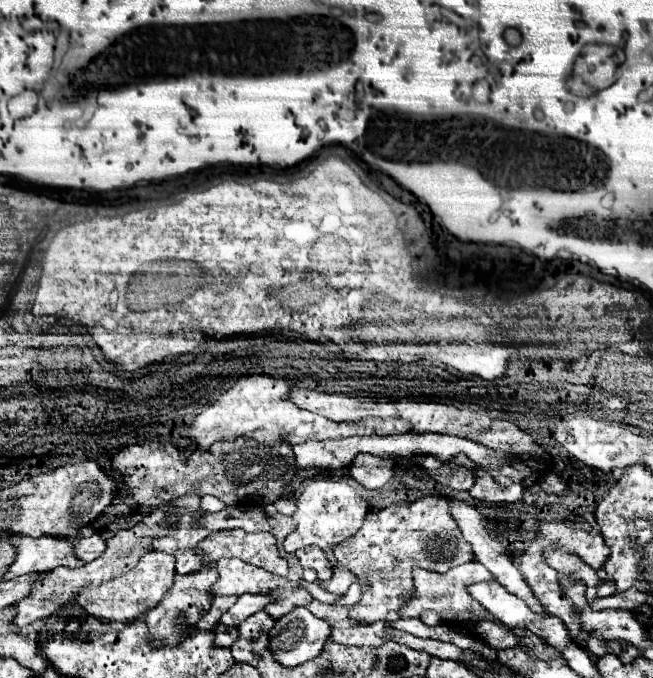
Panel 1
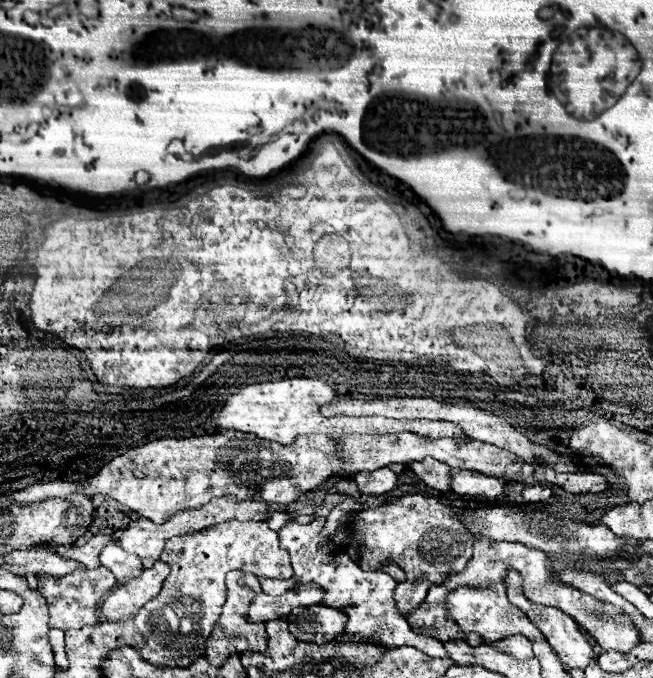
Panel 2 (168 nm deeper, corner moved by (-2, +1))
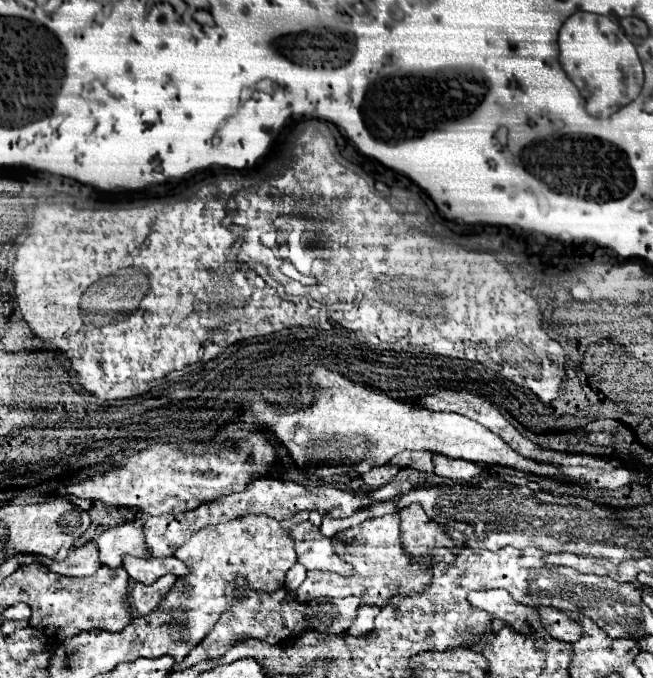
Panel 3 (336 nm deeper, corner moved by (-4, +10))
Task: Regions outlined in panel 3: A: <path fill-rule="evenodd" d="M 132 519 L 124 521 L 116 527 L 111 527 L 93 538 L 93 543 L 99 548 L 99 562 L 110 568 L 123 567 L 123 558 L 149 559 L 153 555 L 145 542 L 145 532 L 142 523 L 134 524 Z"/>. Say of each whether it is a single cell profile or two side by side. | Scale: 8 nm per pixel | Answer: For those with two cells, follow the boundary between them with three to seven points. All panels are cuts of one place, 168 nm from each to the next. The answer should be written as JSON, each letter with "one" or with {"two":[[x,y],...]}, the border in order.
{"A":"one"}

